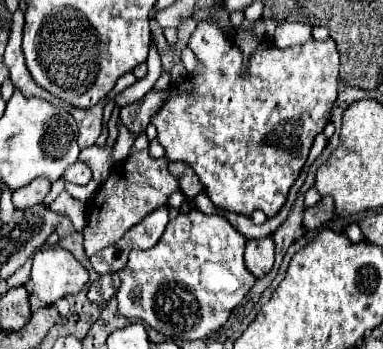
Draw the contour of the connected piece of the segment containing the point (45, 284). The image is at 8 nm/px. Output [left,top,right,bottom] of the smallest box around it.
[32,249,88,305]

